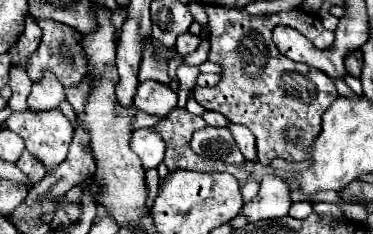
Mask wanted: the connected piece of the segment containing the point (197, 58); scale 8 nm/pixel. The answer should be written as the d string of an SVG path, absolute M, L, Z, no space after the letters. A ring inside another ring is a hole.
M200 37L200 47L192 55L184 57L184 63L186 65L202 65L208 59L208 53L210 53L210 41L208 41L208 37Z

